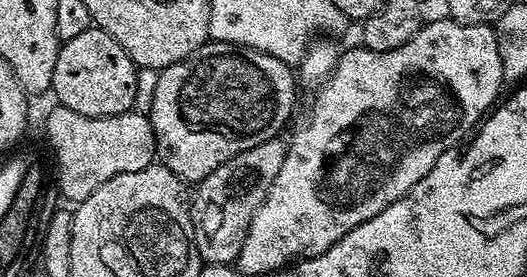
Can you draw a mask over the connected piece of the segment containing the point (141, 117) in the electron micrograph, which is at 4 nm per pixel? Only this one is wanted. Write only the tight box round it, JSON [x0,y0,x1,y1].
[45,104,157,203]

